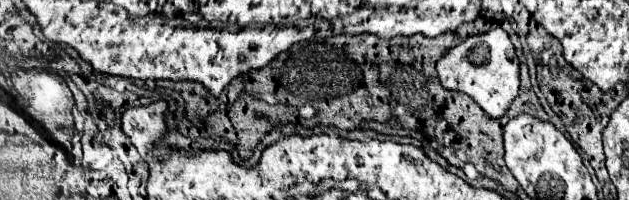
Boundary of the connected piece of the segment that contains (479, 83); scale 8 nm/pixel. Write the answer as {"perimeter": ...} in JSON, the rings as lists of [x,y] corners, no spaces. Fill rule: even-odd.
{"perimeter":[[[501,27],[483,35],[473,35],[453,47],[443,59],[439,59],[437,73],[445,89],[467,93],[493,119],[503,117],[519,95],[519,59],[509,35]]]}

